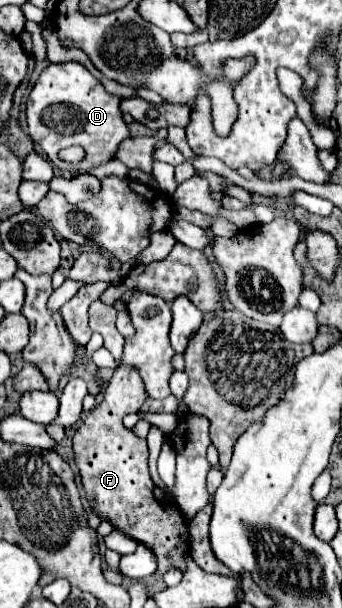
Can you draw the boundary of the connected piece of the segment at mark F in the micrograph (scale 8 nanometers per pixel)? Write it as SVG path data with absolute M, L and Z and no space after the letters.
M120 365L106 387L102 403L88 413L72 437L74 463L82 479L86 501L96 517L110 521L116 531L150 547L158 559L160 575L164 575L168 569L178 569L184 573L186 555L190 553L188 521L178 511L174 499L152 483L148 475L146 439L136 437L122 425L124 415L138 413L144 401L144 383L140 375L132 367Z

